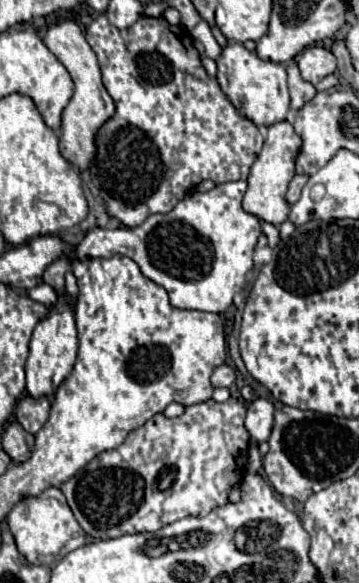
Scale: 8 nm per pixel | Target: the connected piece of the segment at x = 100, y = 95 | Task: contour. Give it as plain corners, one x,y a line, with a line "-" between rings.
62,21
62,23
56,23
56,25
48,27
48,31
44,35
44,43
56,55
56,59
68,69
68,73
70,73
70,77
74,81
74,95
72,95
68,107
62,113
60,151
80,171
88,171
90,163
92,163
92,159
96,155
96,143
94,143
96,133
114,115
116,103
108,95
106,87
102,85
96,55
90,49
90,45
86,43
80,27
74,21

